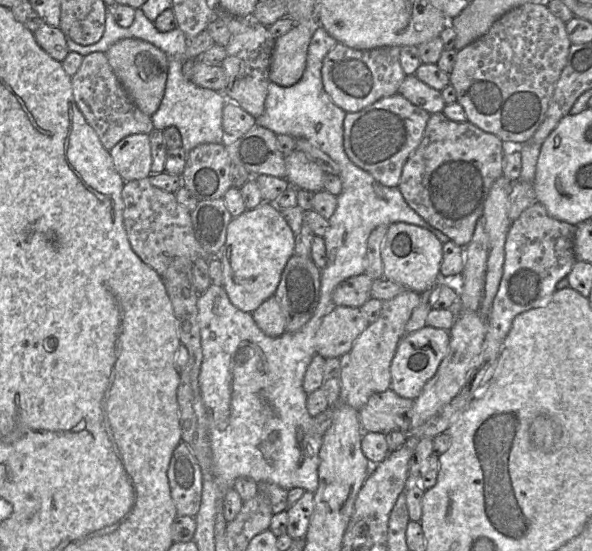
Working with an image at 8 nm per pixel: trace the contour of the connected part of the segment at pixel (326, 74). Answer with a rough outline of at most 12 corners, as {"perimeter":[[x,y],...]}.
{"perimeter":[[337,42],[321,77],[354,113],[398,93],[399,46],[358,50]]}

